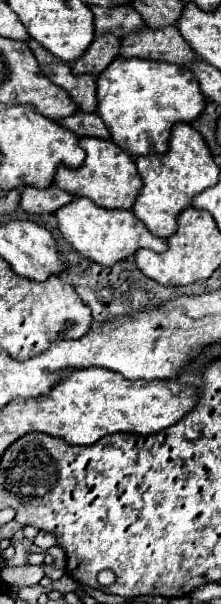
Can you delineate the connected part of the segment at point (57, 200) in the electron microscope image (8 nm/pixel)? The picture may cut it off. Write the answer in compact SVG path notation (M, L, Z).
M49 186L47 190L33 190L33 188L23 188L21 192L21 210L33 216L41 214L55 214L59 208L63 208L67 202L73 202L75 196L67 194L59 186Z

